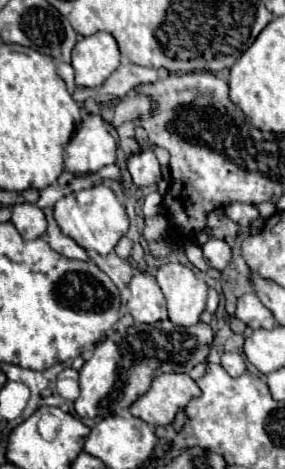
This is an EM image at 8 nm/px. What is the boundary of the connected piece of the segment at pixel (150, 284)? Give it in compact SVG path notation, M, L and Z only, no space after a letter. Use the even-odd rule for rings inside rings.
M138 273L130 281L128 313L138 323L152 324L166 319L166 299L154 277Z

